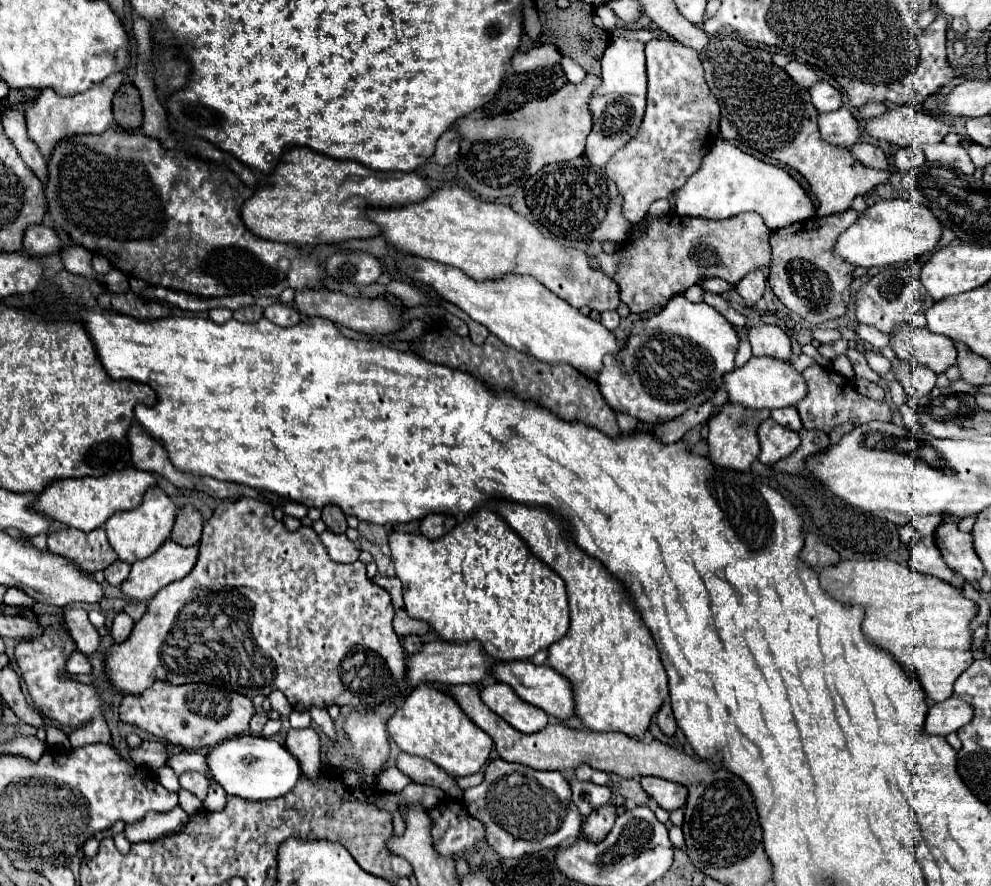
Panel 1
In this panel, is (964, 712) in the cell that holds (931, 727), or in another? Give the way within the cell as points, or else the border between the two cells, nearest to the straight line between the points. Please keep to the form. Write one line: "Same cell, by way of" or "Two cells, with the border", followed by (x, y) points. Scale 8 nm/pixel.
Same cell, by way of (942, 730)

